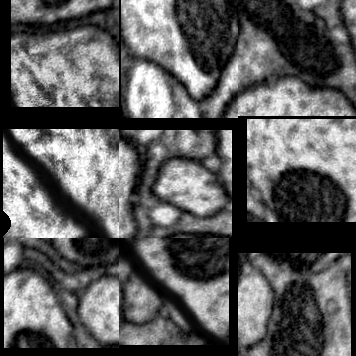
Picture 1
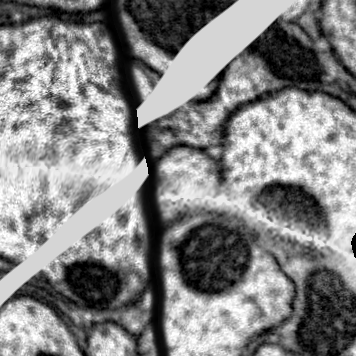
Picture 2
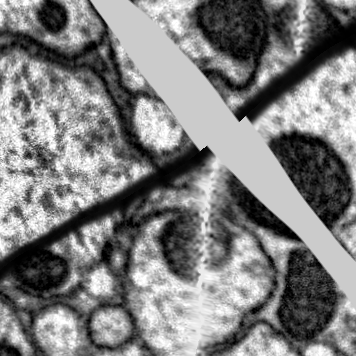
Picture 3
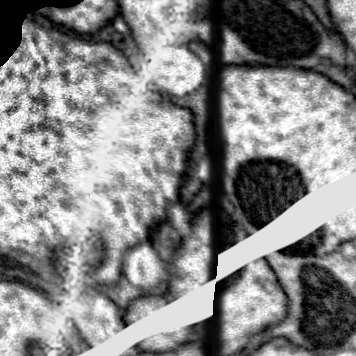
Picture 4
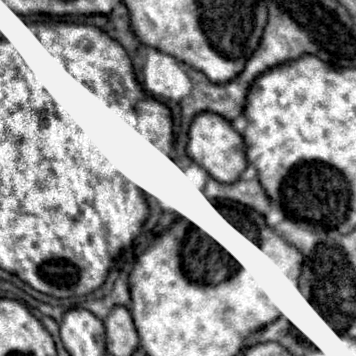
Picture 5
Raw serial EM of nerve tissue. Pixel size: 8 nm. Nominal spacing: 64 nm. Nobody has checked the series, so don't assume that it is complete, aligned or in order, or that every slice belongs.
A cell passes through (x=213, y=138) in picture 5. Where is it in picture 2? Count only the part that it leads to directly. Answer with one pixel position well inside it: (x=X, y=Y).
(x=194, y=173)

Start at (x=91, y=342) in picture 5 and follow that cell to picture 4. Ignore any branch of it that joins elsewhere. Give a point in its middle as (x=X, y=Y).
(x=100, y=324)

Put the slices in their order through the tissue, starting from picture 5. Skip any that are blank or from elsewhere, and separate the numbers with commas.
5, 1, 2, 3, 4

